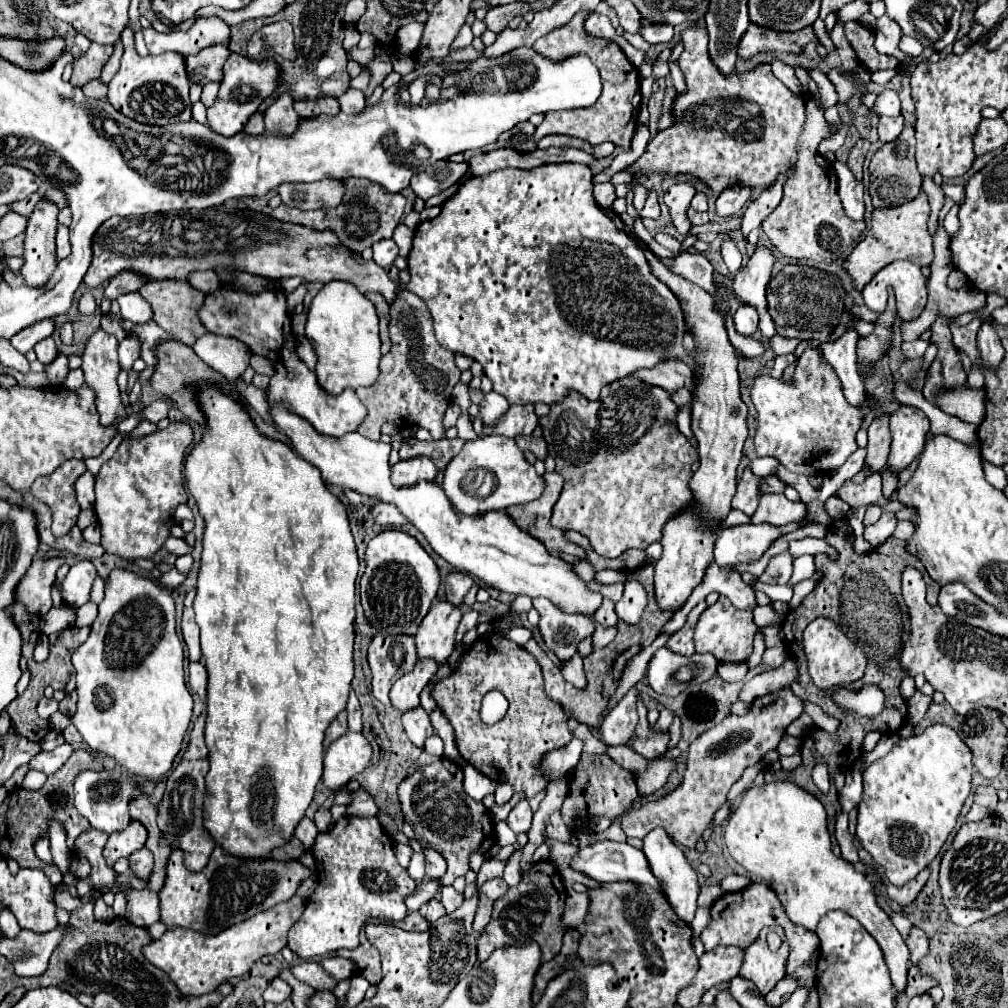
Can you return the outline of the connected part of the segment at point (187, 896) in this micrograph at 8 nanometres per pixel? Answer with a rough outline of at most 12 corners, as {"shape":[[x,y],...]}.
{"shape":[[173,848],[161,922],[217,934],[289,900],[297,860]]}

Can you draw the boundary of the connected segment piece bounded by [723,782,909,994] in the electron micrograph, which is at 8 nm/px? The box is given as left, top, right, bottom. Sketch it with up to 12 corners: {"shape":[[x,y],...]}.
{"shape":[[793,782],[751,786],[723,838],[815,932],[861,920],[895,992],[909,948],[875,886],[833,854],[827,814]]}

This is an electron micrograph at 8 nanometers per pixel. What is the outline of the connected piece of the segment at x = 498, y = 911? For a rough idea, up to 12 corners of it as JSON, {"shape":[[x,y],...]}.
{"shape":[[535,862],[493,904],[477,940],[485,962],[499,946],[541,944],[543,962],[565,934],[565,886]]}

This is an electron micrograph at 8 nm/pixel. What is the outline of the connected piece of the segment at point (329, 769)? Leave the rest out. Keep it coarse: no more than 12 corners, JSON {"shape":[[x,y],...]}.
{"shape":[[347,732],[325,752],[323,782],[339,790],[369,766],[363,732]]}

